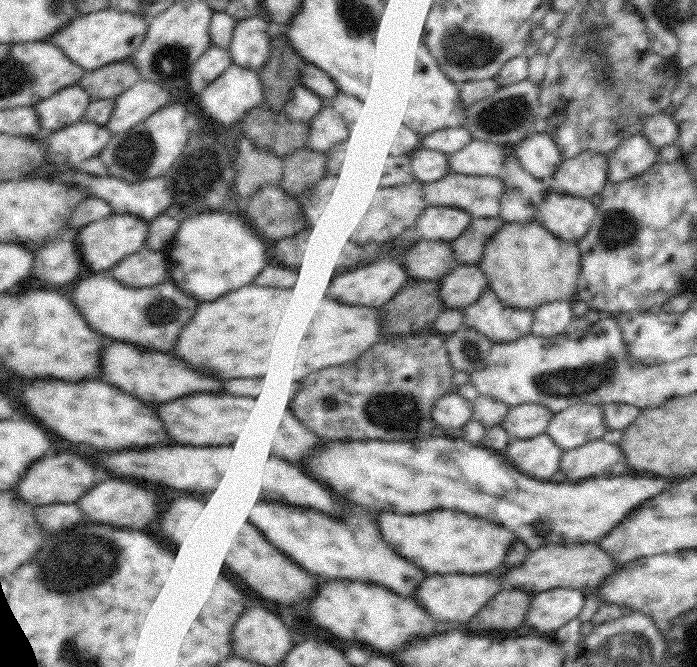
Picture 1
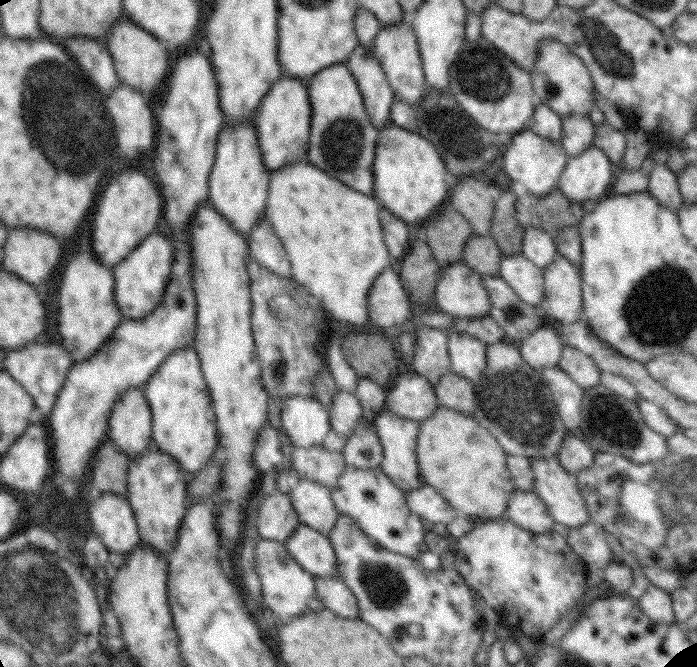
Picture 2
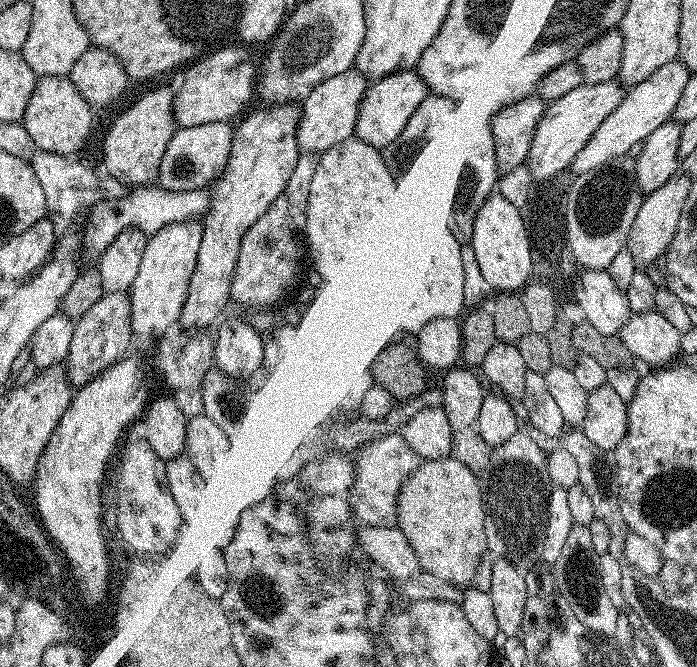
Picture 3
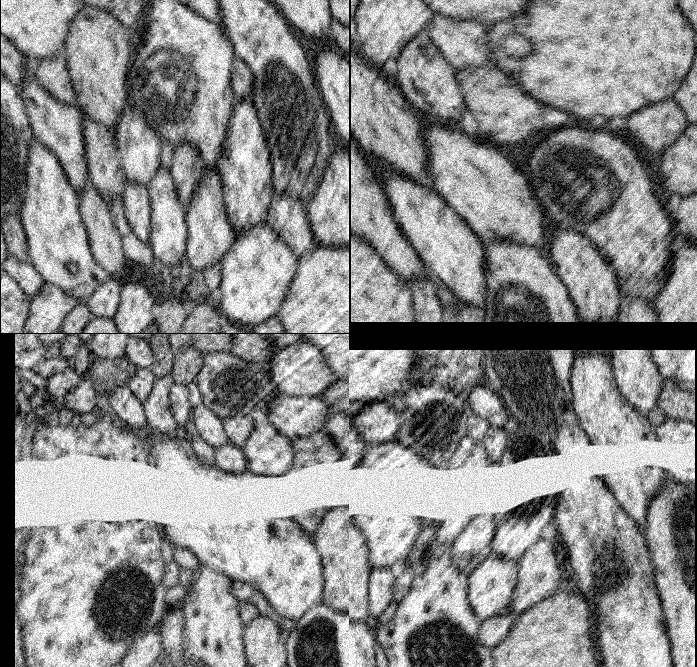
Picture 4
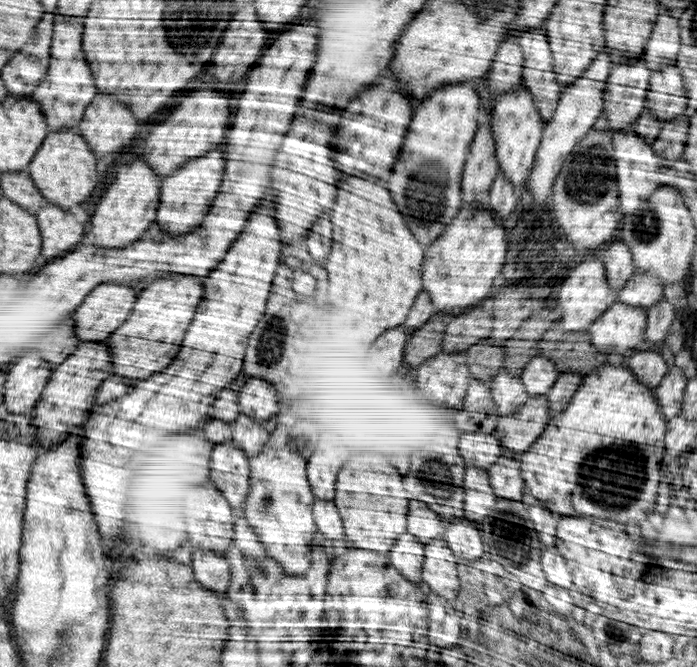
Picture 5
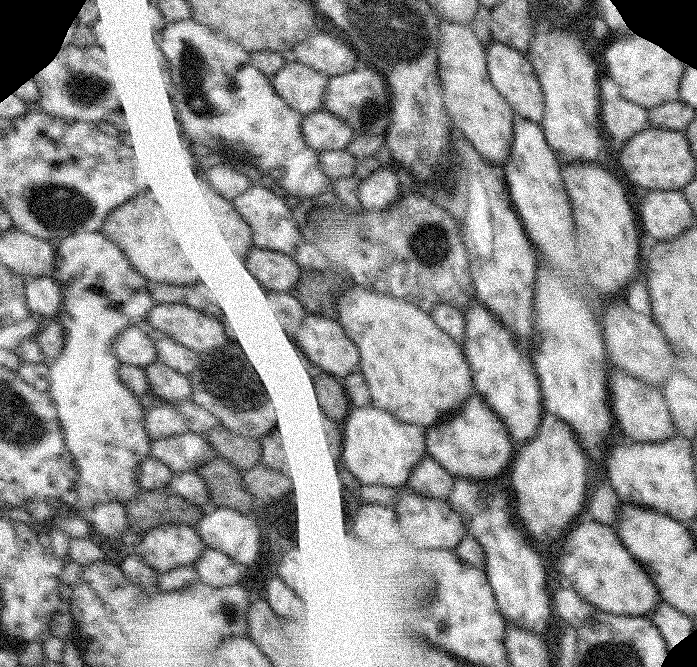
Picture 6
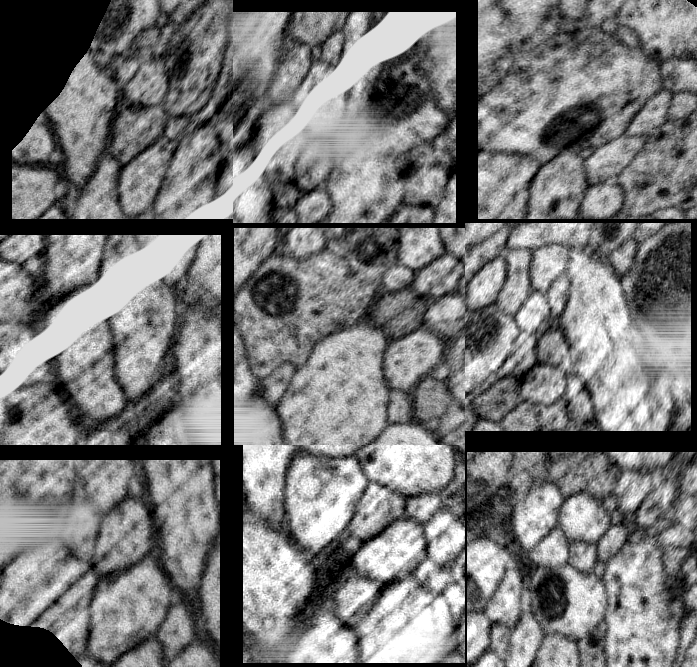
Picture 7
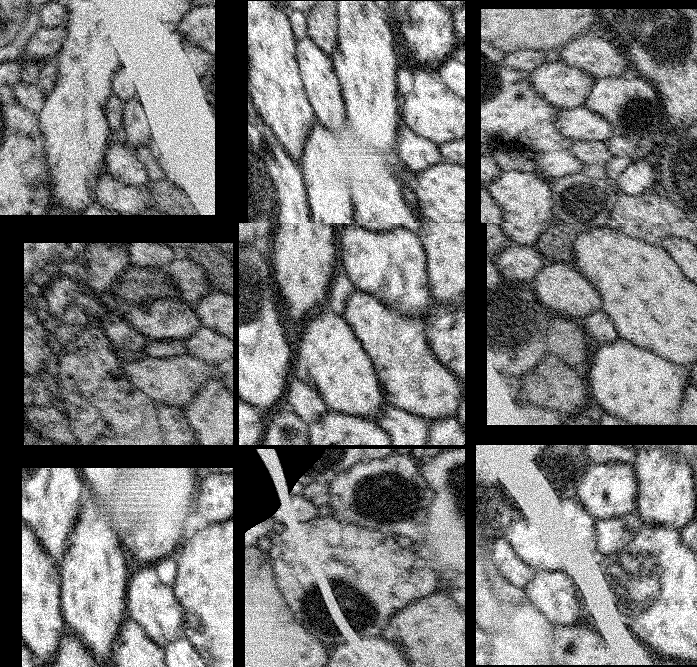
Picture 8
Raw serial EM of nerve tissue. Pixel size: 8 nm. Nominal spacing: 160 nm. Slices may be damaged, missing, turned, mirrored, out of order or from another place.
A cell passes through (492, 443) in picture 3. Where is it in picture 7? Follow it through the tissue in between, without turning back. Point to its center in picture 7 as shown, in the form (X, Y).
(484, 287)

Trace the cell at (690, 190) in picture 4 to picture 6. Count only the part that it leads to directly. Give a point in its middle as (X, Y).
(657, 160)

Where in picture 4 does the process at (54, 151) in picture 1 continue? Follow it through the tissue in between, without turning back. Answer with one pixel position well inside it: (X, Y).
(138, 149)

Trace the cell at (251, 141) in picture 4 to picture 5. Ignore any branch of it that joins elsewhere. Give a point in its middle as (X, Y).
(515, 120)

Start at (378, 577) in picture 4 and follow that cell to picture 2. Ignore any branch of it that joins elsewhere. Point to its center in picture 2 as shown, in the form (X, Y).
(425, 501)

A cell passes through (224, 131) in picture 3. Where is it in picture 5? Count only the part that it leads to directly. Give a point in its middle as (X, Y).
(185, 199)

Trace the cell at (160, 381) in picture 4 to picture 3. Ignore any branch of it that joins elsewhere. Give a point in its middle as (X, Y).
(563, 384)

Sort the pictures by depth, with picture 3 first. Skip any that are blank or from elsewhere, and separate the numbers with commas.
3, 2, 5, 1, 7, 6, 8, 4

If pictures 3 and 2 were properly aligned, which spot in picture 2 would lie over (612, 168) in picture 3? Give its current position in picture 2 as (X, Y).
(471, 44)

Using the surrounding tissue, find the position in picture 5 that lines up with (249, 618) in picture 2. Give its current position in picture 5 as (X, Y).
(108, 531)

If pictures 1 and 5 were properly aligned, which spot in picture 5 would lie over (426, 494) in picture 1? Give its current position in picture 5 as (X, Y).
(190, 344)

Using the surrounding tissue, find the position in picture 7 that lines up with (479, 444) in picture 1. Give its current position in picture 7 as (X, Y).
(273, 217)

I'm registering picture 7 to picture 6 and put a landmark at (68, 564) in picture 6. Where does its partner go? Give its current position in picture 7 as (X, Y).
(682, 495)

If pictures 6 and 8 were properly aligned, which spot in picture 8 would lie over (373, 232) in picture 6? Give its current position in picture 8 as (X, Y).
(621, 218)

